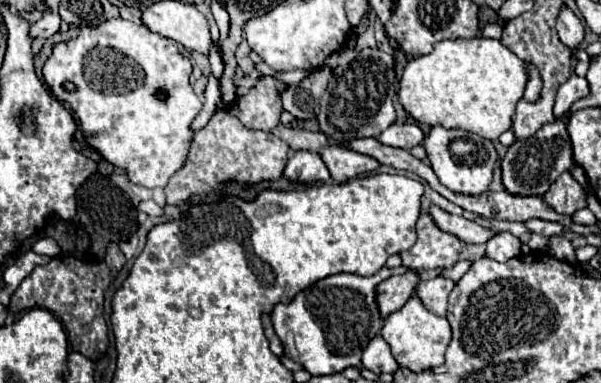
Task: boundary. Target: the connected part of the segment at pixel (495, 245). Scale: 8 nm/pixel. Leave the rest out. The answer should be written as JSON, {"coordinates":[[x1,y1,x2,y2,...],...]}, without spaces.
{"coordinates":[[508,231,496,233,486,243,486,257,496,259,496,261,508,261,512,257,518,257,520,253,522,253,522,241]]}

